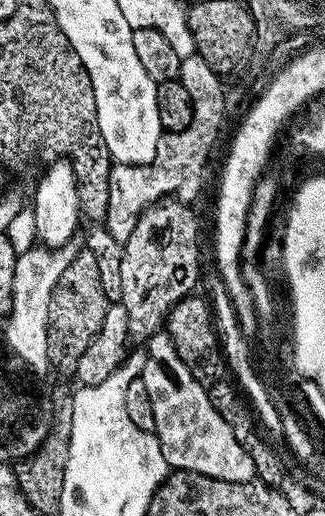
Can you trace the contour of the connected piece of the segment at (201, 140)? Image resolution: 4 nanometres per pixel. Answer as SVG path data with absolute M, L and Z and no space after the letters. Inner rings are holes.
M195 112L193 122L188 127L184 136L179 137L178 152L166 155L166 152L159 155L161 168L157 166L139 166L137 164L117 164L115 163L108 171L108 198L107 214L104 219L104 227L116 241L124 243L133 233L134 226L137 225L138 216L150 205L163 199L168 193L176 194L182 192L181 197L191 200L201 184L201 172L204 168L206 150L210 142L210 136L214 129L214 123L204 112ZM182 170L182 176L171 178L174 172ZM167 191L170 191L166 193Z

